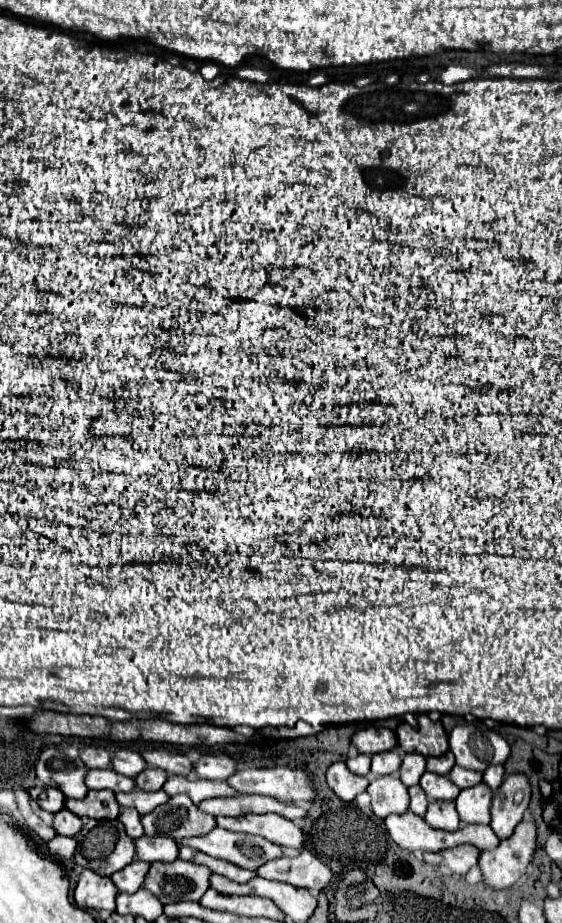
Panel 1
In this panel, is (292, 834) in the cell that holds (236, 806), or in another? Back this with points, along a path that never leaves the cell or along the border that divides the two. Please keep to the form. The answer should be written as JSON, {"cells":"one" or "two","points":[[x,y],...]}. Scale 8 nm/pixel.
{"cells":"two","points":[[216,817],[239,817],[246,816],[247,814],[261,815],[273,813],[279,814],[279,816],[284,816],[289,820],[296,821],[299,823]]}

